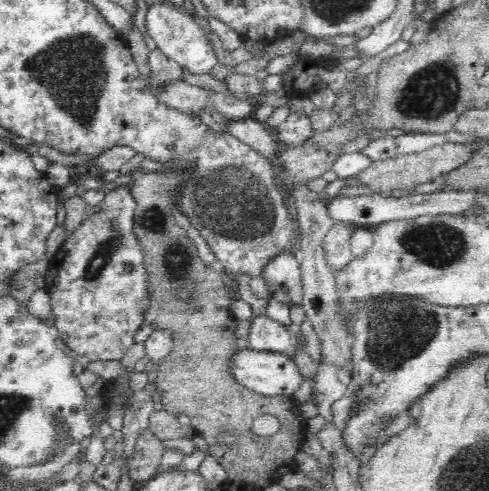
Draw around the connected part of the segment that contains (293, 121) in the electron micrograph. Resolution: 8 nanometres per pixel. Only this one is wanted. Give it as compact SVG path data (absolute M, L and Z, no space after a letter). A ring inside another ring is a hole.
M292 111L275 131L278 136L278 144L284 149L308 140L313 135L314 127L306 111Z

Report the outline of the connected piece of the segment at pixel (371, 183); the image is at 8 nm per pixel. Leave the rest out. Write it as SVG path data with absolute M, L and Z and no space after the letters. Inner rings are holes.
M443 142L420 152L396 155L386 160L375 160L357 176L361 187L368 187L376 192L392 191L398 194L400 190L411 190L418 185L433 182L438 176L450 174L452 170L470 162L473 152L467 143Z

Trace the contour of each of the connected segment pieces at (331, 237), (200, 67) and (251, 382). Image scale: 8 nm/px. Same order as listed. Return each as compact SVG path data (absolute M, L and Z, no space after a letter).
M335 221L328 229L323 248L330 268L343 269L355 258L350 246L354 230L356 230L356 224L346 221Z
M170 2L148 3L147 8L145 26L148 34L156 42L157 49L170 60L179 64L182 69L186 68L190 74L208 74L218 64L216 52L210 40L192 17L178 10Z
M246 348L238 350L232 361L238 382L264 396L293 396L305 379L294 358L279 352Z

